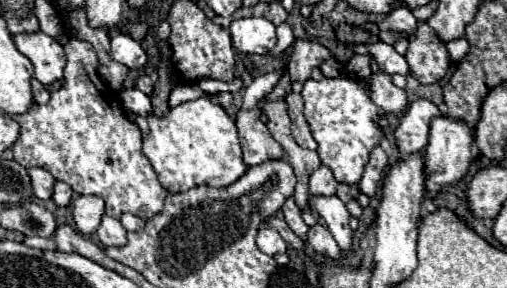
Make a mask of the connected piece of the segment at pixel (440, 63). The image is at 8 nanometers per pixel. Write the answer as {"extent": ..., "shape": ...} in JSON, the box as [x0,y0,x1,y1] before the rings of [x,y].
{"extent":[406,22,450,84],"shape":[[[418,22],[414,38],[408,44],[406,62],[420,84],[432,84],[446,76],[450,68],[450,54],[428,22]]]}

